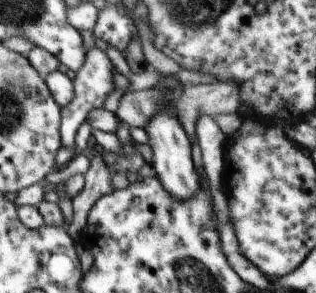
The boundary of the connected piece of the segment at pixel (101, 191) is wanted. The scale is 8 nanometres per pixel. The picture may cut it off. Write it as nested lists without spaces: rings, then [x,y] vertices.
[[[104,153],[96,155],[90,161],[90,168],[85,174],[84,188],[74,196],[73,219],[67,227],[67,232],[76,243],[81,243],[81,235],[87,223],[87,216],[94,203],[103,196],[114,191],[111,185],[111,174],[106,166]]]

